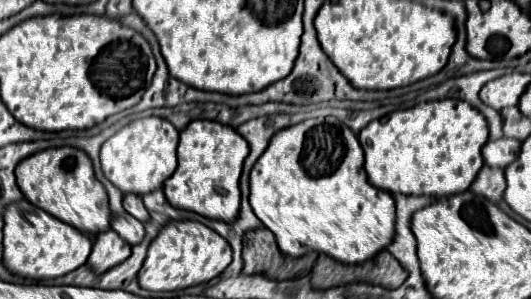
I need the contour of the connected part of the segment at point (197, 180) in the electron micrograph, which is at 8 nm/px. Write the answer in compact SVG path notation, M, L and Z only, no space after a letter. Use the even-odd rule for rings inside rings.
M192 121L180 133L178 145L178 169L164 183L166 201L176 209L194 211L202 217L232 223L240 209L240 189L238 179L242 173L242 163L248 155L248 143L232 127L218 121Z

